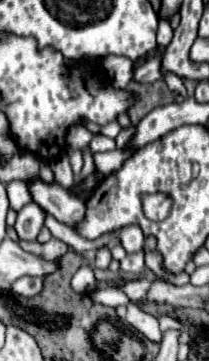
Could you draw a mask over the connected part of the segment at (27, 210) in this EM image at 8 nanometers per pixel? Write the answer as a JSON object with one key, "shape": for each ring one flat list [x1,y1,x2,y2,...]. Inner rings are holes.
{"shape":[[28,203,24,205,20,211,18,211,18,217,16,217,16,233,20,235,22,241,34,241,36,235,40,233,40,229,44,227,44,209,40,209,40,205,36,203],[22,229,28,229,28,233,24,233]]}

